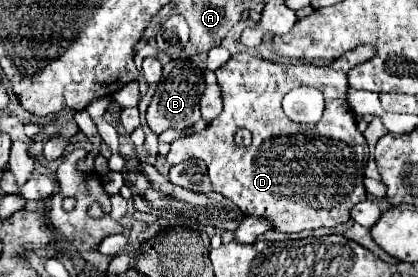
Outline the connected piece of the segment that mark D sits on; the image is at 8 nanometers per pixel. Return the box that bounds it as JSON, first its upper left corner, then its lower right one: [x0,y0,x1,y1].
[166,45,376,233]

